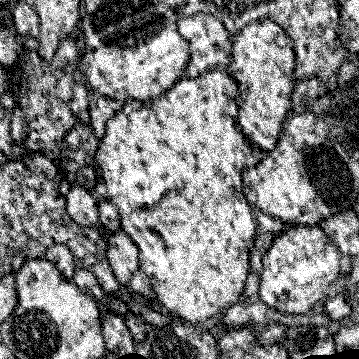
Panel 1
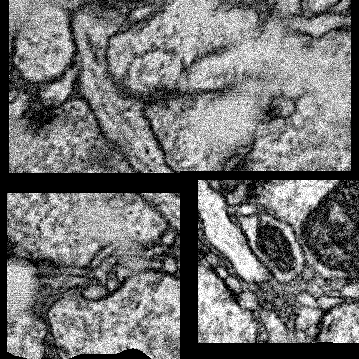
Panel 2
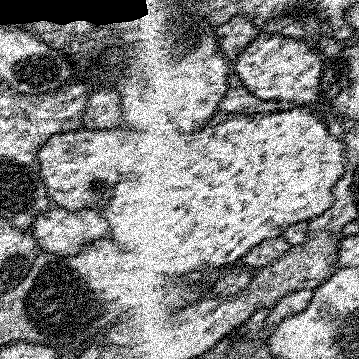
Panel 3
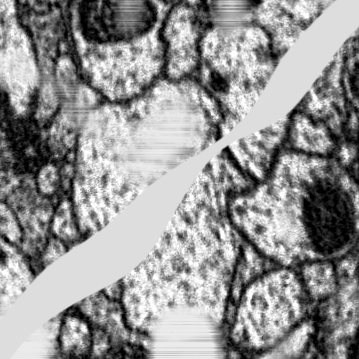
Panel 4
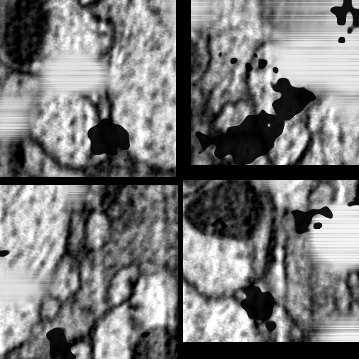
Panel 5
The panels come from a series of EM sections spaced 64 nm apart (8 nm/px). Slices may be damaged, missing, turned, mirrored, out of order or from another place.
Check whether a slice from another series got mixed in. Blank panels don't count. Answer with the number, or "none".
2

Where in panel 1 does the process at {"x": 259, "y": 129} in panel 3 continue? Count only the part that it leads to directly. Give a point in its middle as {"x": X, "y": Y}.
{"x": 172, "y": 165}

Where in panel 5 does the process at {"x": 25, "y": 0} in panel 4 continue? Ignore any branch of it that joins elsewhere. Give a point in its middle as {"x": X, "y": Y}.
{"x": 319, "y": 200}

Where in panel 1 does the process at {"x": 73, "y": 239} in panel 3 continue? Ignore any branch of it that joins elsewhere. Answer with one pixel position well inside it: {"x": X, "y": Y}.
{"x": 211, "y": 46}

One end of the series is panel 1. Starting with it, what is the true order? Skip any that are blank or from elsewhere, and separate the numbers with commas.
1, 5, 4, 3

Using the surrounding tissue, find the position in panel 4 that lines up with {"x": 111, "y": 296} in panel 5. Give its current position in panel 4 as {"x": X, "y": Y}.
{"x": 17, "y": 235}

